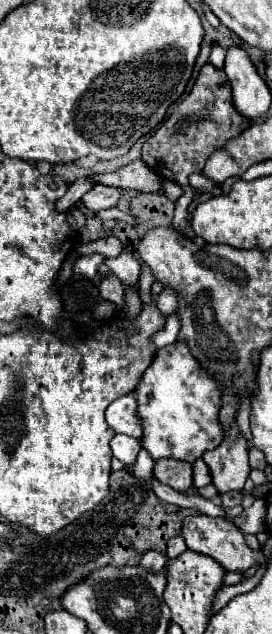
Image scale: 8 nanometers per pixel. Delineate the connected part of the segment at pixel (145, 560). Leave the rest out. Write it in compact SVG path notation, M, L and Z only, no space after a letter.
M147 551L141 557L141 569L149 571L149 573L159 573L167 563L167 555L161 555L159 551Z

